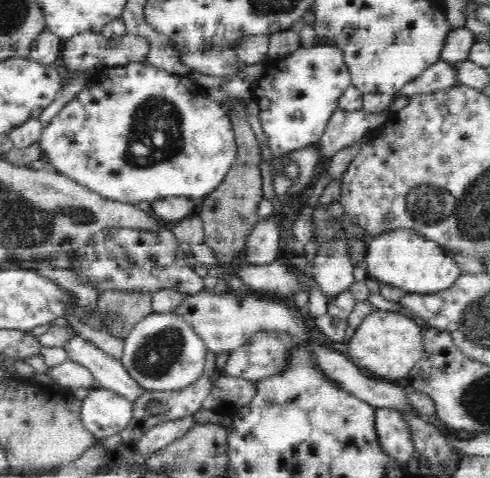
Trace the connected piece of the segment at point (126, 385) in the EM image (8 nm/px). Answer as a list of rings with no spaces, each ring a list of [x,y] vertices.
[[[80,336],[70,342],[70,348],[66,352],[69,354],[69,360],[81,363],[93,373],[96,386],[121,395],[131,404],[143,398],[143,393],[147,391],[131,378],[120,361],[103,353]]]

